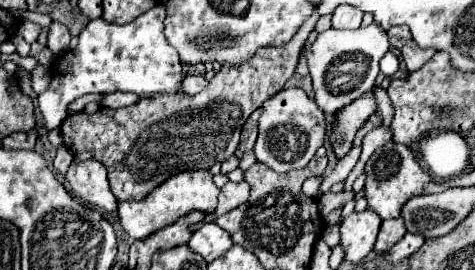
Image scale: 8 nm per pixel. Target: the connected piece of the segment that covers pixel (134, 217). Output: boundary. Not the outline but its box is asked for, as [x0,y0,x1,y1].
[117,171,220,239]

